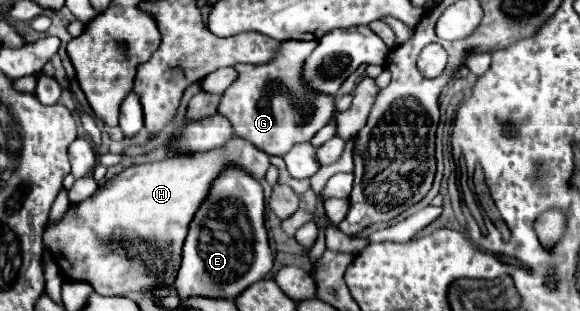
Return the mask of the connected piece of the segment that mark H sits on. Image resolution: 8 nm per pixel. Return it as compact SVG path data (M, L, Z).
M232 137L224 147L206 153L180 155L146 165L132 165L120 175L108 179L108 185L98 187L98 191L86 201L70 205L62 221L46 227L44 245L50 247L56 263L60 265L68 281L86 281L98 295L124 295L130 291L140 293L156 287L172 287L180 269L182 245L188 235L188 227L194 219L194 213L200 209L200 203L208 197L212 179L216 179L216 175L220 175L224 167L238 165L248 171L248 175L262 181L270 167L270 159L252 143L240 137Z

